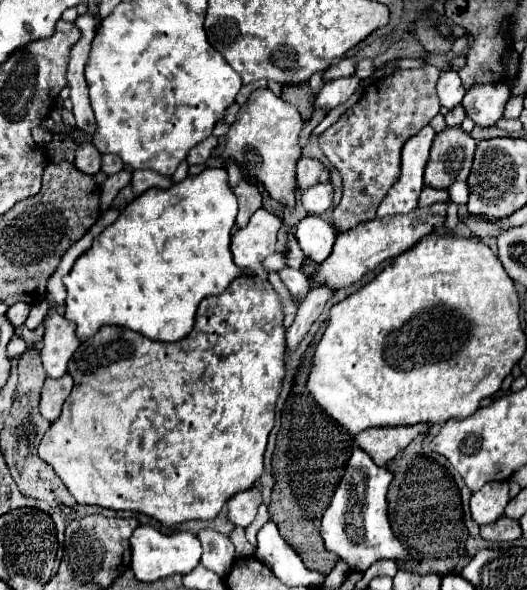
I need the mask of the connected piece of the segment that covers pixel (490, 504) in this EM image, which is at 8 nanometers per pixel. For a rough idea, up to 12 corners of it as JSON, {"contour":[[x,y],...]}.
{"contour":[[490,481],[472,493],[472,519],[494,523],[510,501],[506,481]]}

